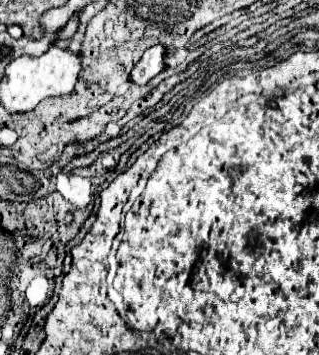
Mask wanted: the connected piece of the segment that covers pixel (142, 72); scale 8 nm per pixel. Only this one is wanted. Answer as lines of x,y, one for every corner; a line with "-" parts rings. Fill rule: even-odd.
162,45
146,49
138,65
132,69
130,81
136,85
146,85
152,77
156,77
164,69
164,59
166,59
166,49

